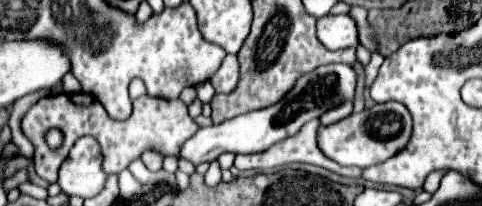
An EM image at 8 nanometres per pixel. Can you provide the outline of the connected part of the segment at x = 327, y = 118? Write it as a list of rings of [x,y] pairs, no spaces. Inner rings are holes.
[[[343,101],[339,107],[333,107],[333,109],[325,111],[325,113],[319,117],[319,121],[321,121],[321,125],[335,123],[335,121],[345,119],[347,115],[351,115],[351,111],[353,111],[353,103],[351,103],[351,101]]]

